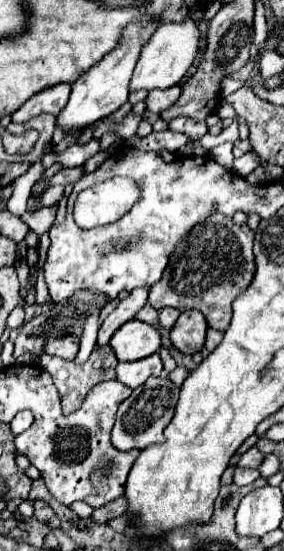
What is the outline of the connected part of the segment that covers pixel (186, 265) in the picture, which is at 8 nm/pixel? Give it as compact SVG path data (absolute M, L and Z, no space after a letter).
M220 213L210 215L204 223L192 227L176 245L162 279L150 287L150 305L154 309L198 309L212 329L226 331L232 317L232 301L246 291L254 277L252 241L254 231L248 225L236 225L230 217Z

